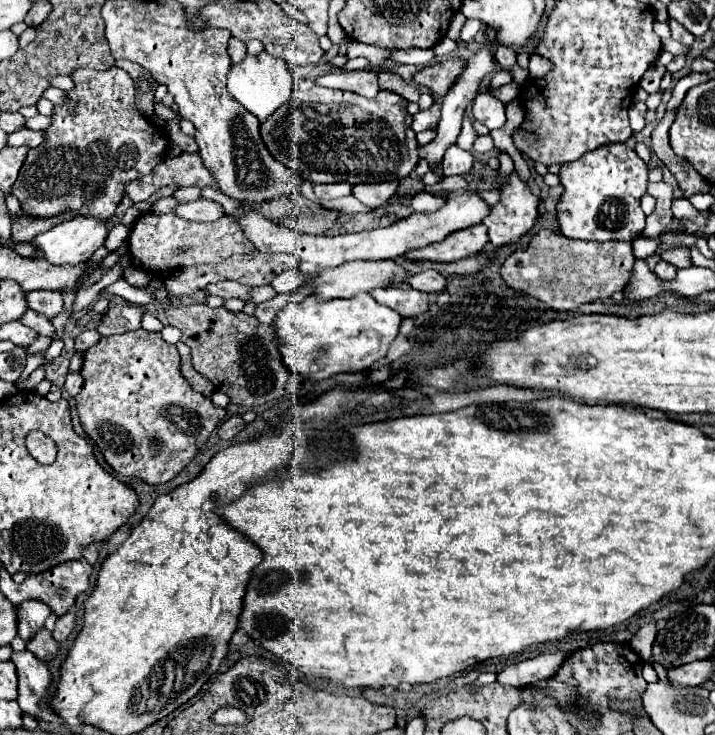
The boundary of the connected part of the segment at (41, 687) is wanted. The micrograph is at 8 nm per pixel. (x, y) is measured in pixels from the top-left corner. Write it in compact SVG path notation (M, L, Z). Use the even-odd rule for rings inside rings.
M29 651L23 653L13 653L11 661L17 665L17 675L19 675L19 697L17 703L27 715L37 715L41 713L41 703L47 699L49 685L51 685L51 671L43 661L39 661L35 655Z

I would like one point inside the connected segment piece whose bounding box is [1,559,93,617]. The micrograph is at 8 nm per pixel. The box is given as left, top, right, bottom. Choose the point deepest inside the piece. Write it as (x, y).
(58, 588)

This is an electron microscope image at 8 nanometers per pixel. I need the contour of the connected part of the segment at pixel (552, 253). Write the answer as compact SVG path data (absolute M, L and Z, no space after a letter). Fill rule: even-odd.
M539 229L525 251L515 251L501 267L501 277L515 291L523 291L555 311L575 311L583 303L607 299L623 291L635 265L631 243L597 243L567 239L551 229Z

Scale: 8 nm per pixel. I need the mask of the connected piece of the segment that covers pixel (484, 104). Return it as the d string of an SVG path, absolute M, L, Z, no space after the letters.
M479 93L473 103L473 117L489 129L501 129L507 121L505 103L493 97L491 93Z

